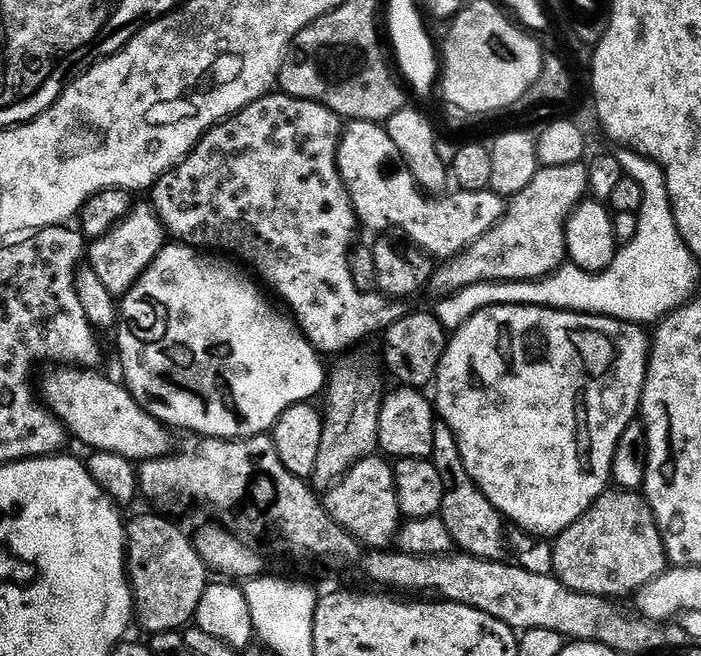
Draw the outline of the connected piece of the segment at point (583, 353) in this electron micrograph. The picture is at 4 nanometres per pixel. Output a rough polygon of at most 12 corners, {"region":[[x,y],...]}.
{"region":[[525,304],[448,337],[434,408],[505,521],[609,491],[650,336]]}

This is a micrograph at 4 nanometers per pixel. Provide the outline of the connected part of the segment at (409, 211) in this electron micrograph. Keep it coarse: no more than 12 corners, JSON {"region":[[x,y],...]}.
{"region":[[352,120],[336,165],[356,219],[448,262],[505,214],[491,190],[427,200],[387,127]]}

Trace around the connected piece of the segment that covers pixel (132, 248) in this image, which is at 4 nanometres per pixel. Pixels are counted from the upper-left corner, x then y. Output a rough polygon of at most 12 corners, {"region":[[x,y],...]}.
{"region":[[137,203],[91,241],[86,260],[122,298],[166,247],[160,215]]}

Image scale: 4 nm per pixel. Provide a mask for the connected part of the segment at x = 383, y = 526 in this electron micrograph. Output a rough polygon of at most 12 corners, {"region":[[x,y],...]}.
{"region":[[383,455],[327,489],[332,520],[365,549],[402,527],[396,473]]}

